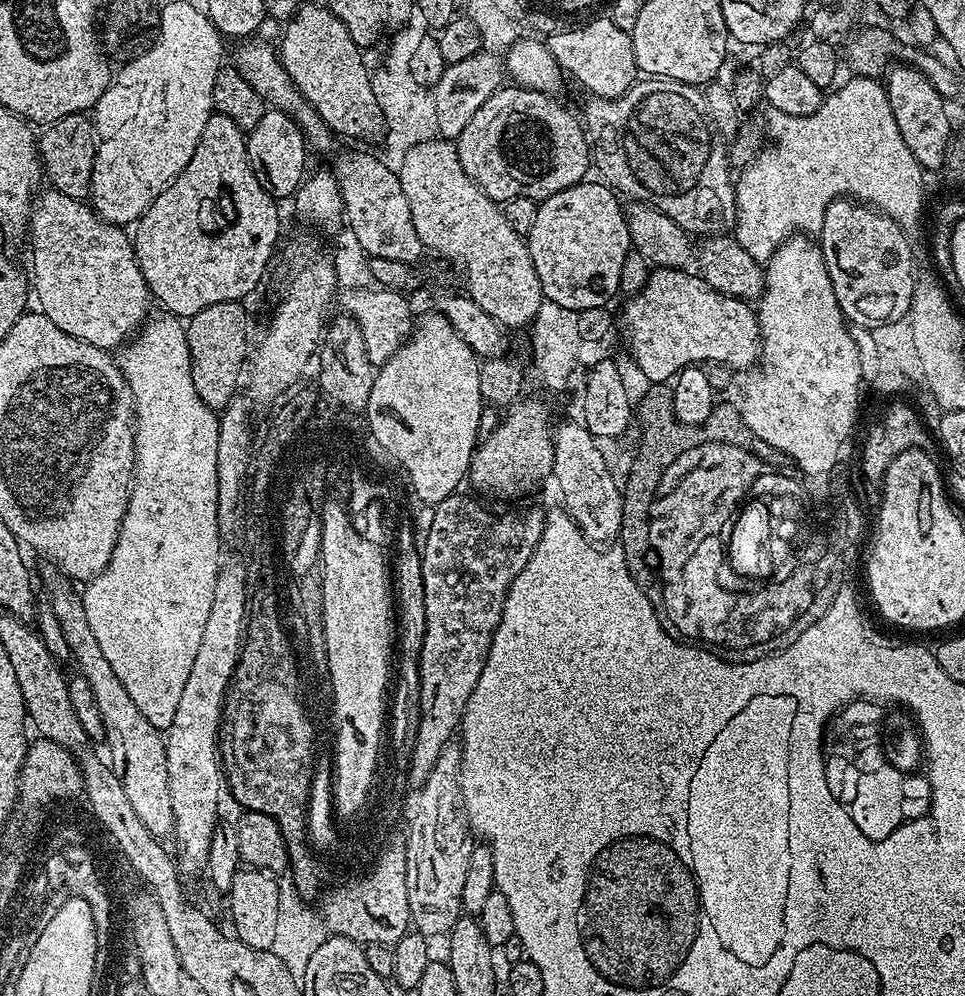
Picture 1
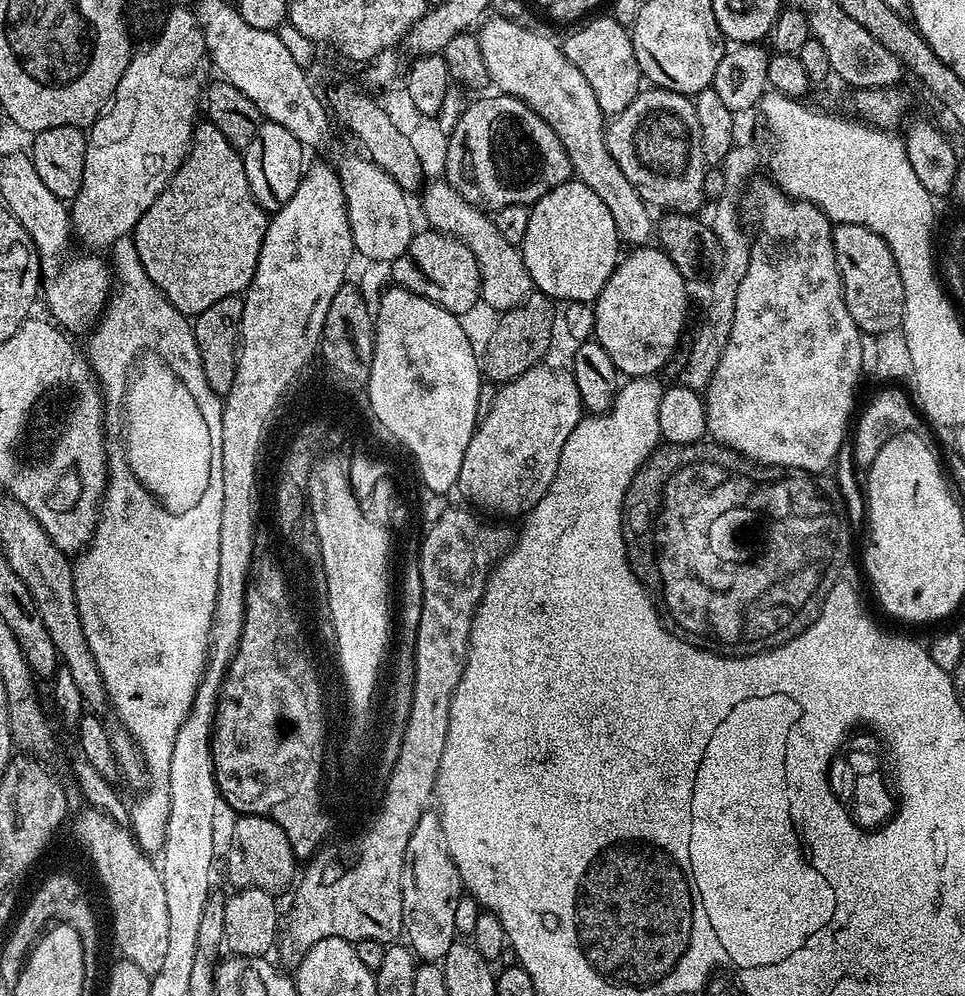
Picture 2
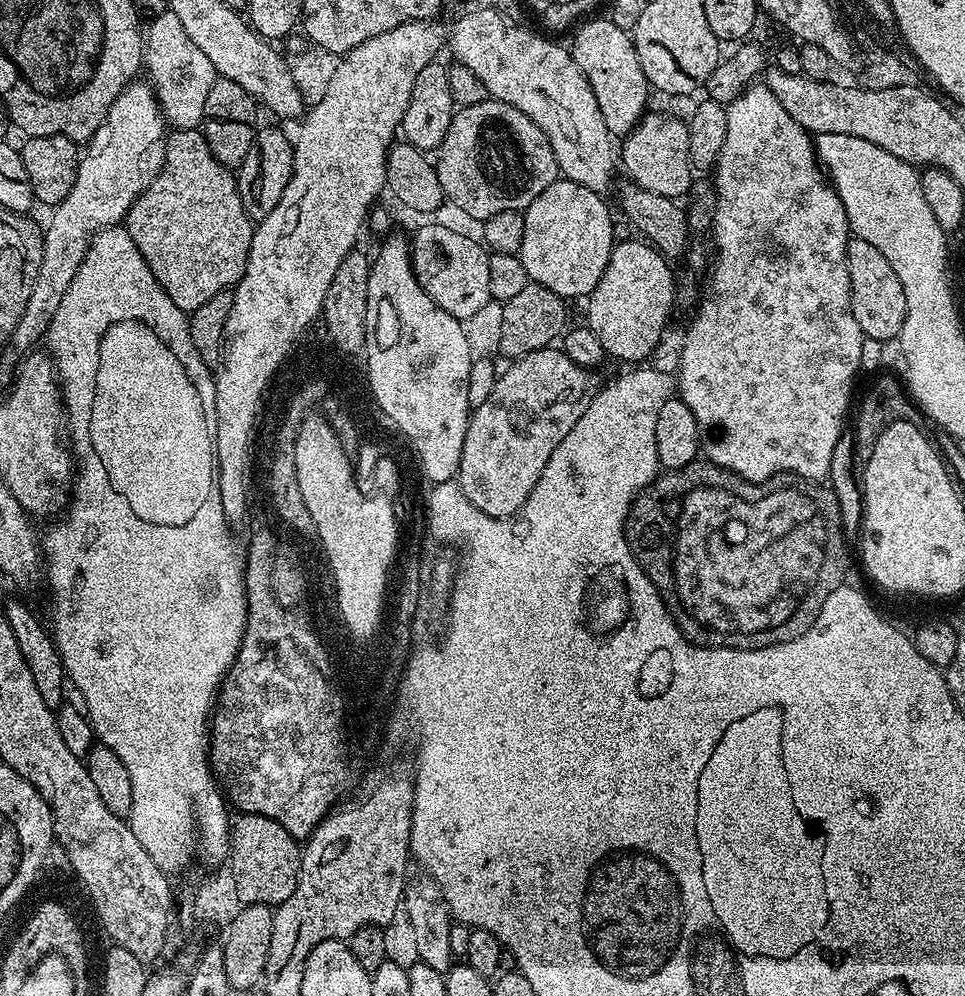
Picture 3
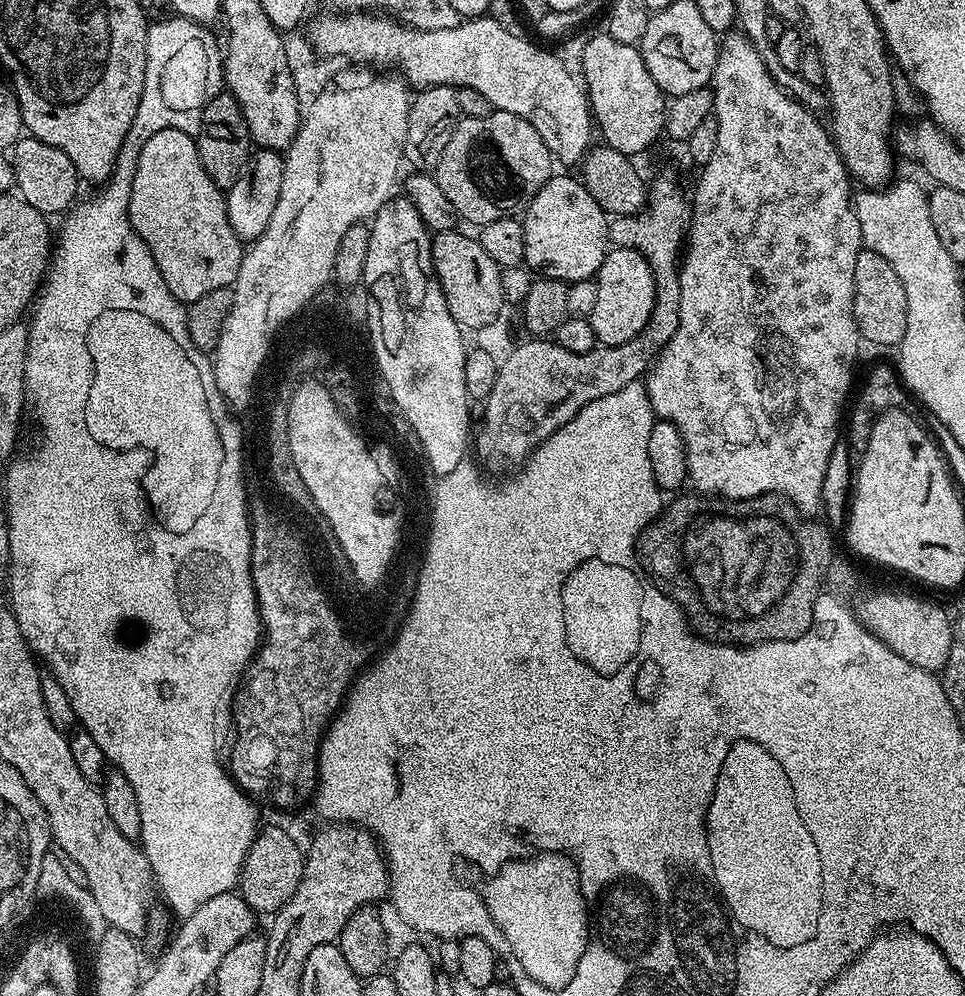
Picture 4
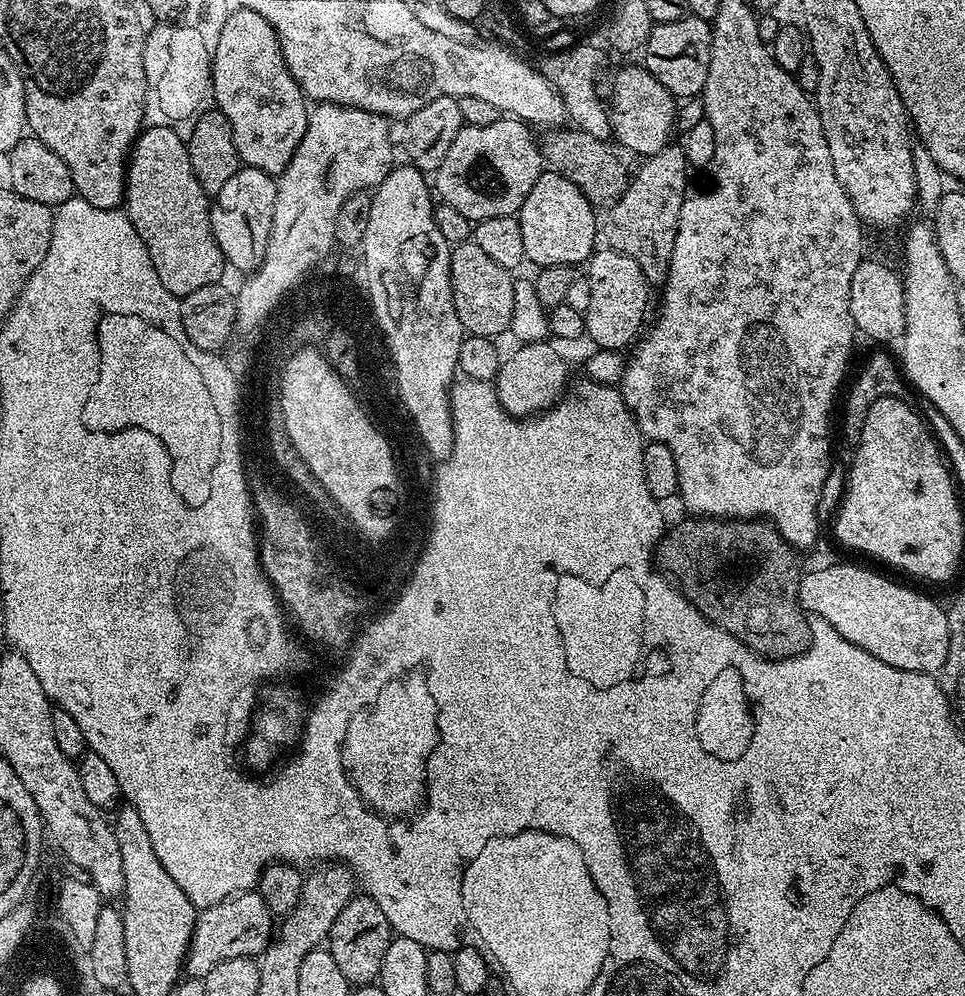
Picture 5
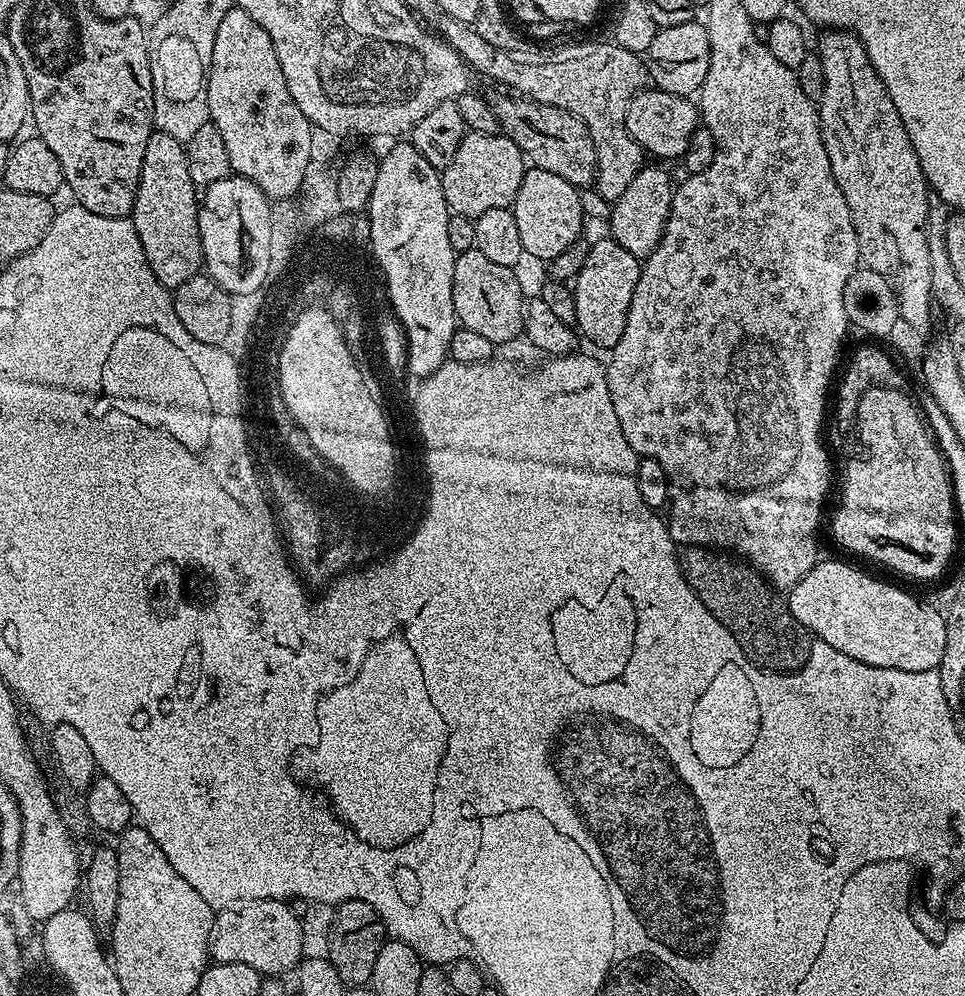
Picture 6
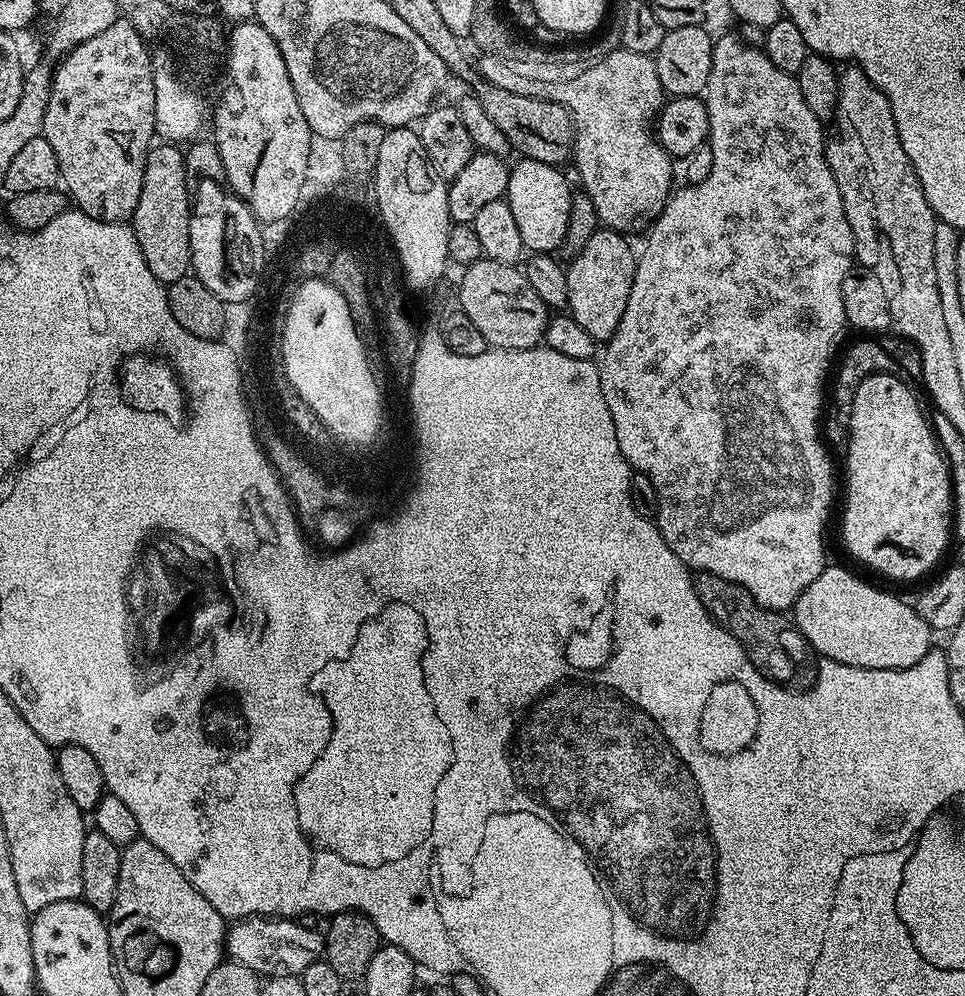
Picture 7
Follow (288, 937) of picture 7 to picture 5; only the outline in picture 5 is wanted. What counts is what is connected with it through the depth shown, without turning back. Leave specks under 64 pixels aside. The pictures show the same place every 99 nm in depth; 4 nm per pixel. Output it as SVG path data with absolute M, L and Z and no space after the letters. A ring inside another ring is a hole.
M257 891L227 896L222 902L197 913L194 934L188 945L185 973L198 980L218 966L219 962L231 958L259 957L271 943L273 932L274 915Z

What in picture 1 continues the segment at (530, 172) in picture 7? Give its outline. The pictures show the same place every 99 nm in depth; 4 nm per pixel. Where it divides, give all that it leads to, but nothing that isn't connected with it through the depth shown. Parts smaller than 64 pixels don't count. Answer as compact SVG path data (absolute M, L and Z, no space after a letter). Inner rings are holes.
M581 182L566 190L558 190L558 194L539 201L534 230L530 230L526 238L545 300L558 302L558 306L566 306L566 310L608 308L620 292L620 275L624 272L628 252L630 256L633 251L624 208L620 204L621 197L603 182L588 183Z

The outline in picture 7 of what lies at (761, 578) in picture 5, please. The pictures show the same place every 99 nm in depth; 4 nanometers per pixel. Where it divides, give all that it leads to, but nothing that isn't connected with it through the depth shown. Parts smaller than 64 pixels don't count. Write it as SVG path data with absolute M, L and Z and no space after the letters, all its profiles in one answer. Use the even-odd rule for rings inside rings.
M709 572L699 573L694 583L702 606L706 606L708 613L740 643L750 662L761 674L793 690L811 689L816 680L818 657L808 645L808 639L789 617L787 620L784 612L762 607L742 586L726 582L726 578L718 578Z

